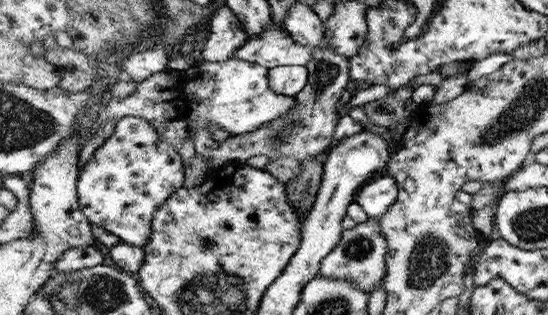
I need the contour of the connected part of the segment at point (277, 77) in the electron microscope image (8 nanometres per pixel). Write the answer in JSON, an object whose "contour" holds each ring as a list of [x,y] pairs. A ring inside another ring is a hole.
{"contour":[[[286,65],[270,68],[270,87],[276,94],[294,97],[302,92],[307,85],[308,74],[306,66]]]}

